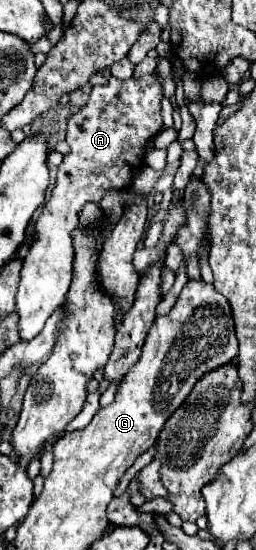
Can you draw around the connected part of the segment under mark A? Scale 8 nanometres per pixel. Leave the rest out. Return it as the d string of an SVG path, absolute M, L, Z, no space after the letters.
M153 75L143 79L115 79L107 85L95 85L87 103L79 113L71 115L67 123L67 143L71 145L59 171L57 183L43 213L35 225L35 241L25 257L21 283L17 293L19 337L21 341L33 339L53 315L55 309L65 305L65 295L73 279L73 239L71 233L79 225L79 211L85 203L99 203L109 189L129 189L133 177L141 173L143 149L153 133L163 125L161 119L161 85Z

